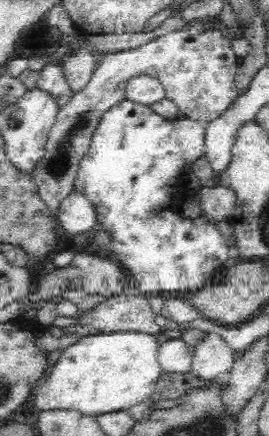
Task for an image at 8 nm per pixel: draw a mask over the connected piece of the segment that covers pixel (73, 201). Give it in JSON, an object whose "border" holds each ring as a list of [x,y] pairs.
{"border":[[[72,192],[60,205],[56,220],[67,238],[79,236],[95,226],[95,212],[83,196]]]}

